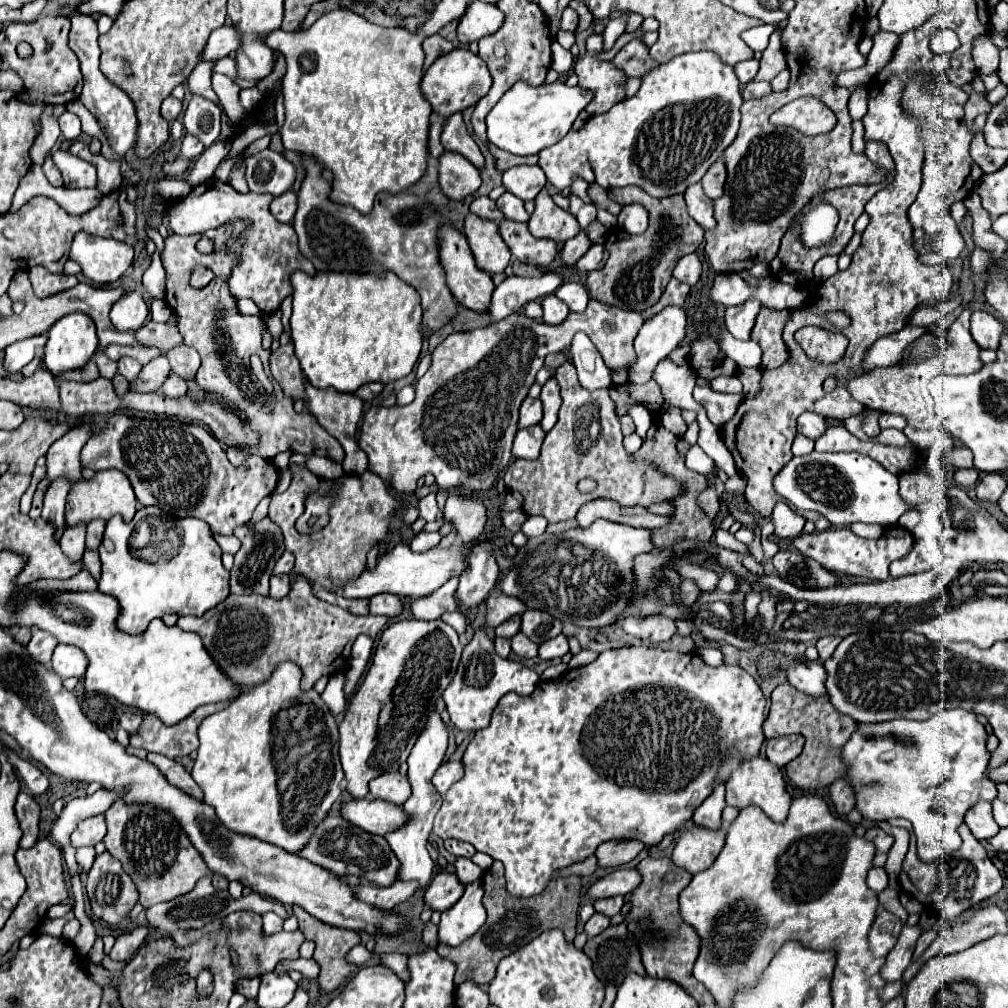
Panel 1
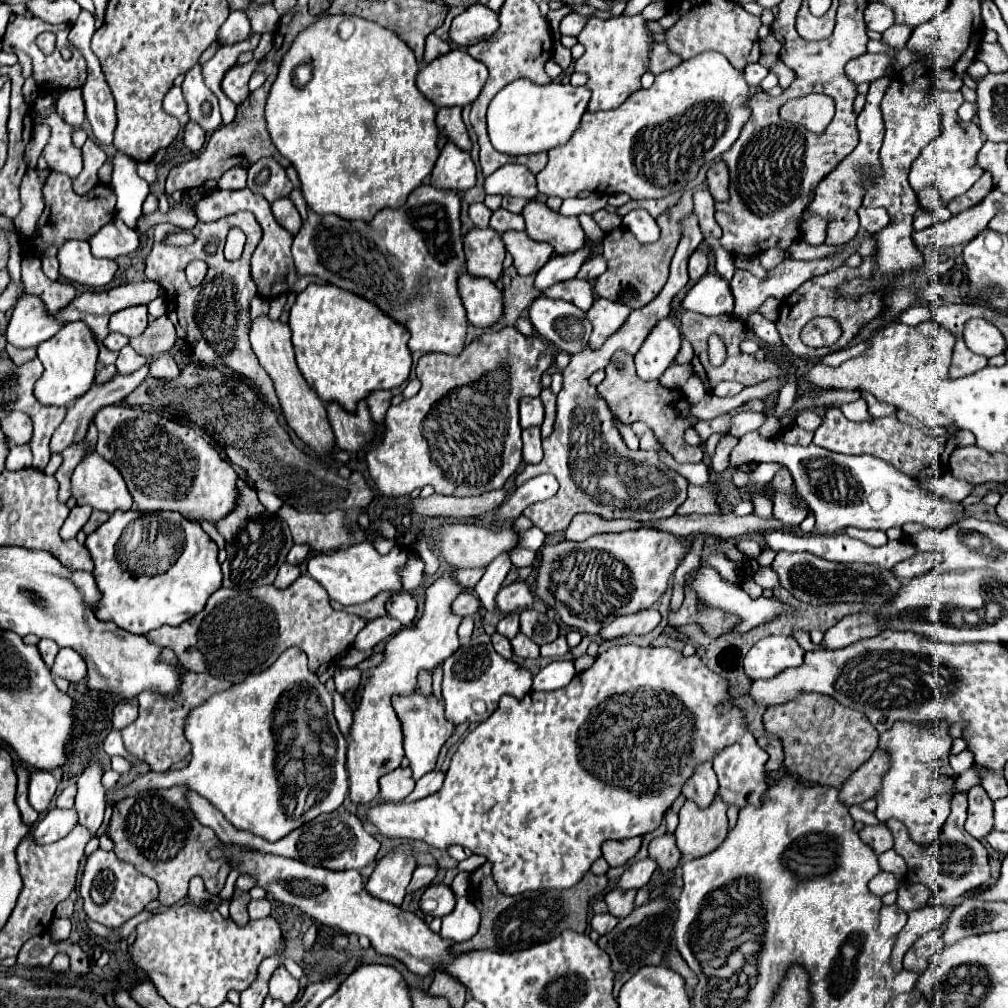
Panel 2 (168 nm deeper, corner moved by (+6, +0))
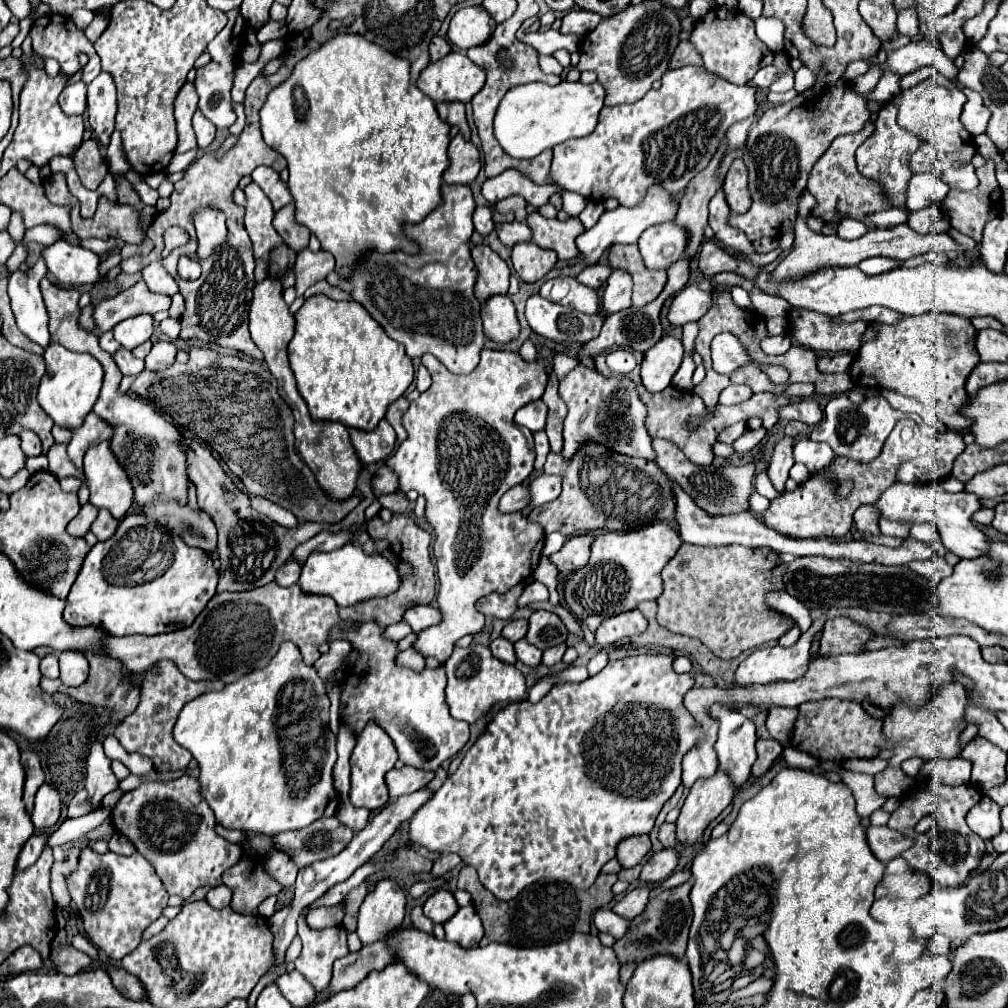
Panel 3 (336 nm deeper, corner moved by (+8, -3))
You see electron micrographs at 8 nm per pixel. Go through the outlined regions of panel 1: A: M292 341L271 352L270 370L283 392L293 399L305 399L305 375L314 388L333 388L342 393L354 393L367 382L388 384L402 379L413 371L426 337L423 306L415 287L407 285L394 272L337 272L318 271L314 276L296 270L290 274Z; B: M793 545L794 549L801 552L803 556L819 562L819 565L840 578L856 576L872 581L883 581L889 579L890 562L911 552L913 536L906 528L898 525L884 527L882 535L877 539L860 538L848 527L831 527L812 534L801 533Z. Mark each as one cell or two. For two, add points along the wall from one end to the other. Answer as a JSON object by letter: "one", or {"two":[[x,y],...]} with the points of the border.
{"A":{"two":[[291,341],[294,354],[298,359],[303,374]]},"B":"one"}

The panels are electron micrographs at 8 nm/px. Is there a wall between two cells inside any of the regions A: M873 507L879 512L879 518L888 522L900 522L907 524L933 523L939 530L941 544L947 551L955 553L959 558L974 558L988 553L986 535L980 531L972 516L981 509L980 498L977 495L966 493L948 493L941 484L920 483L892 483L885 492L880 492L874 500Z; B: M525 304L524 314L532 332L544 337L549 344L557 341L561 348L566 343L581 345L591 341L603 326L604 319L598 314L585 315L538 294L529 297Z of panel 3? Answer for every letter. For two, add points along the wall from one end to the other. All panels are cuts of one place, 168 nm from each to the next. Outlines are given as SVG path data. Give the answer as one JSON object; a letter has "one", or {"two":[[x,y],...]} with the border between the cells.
{"A":"one","B":"one"}

